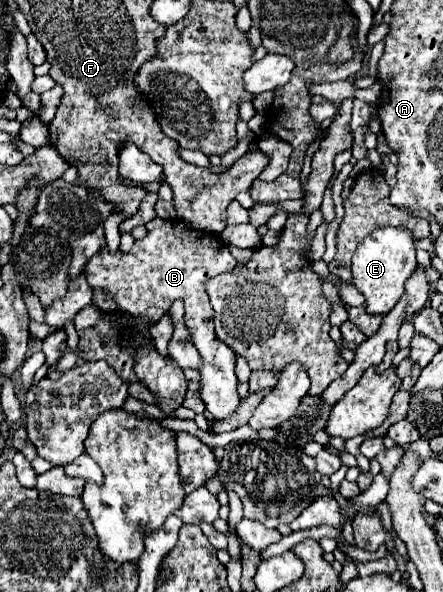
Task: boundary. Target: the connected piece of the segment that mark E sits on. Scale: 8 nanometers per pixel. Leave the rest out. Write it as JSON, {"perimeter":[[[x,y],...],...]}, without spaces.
{"perimeter":[[[377,228],[365,240],[359,244],[353,264],[351,264],[351,276],[355,288],[365,296],[365,312],[371,314],[385,314],[397,300],[401,298],[405,280],[413,274],[417,268],[415,258],[415,240],[411,238],[411,232],[405,228]]]}

